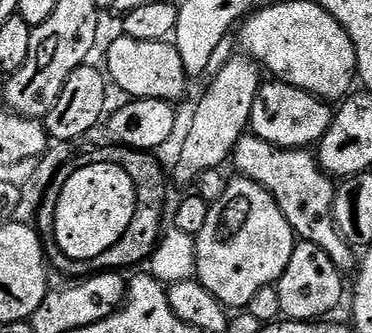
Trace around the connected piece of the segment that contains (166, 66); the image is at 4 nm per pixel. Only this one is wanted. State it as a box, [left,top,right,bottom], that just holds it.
[105,35,189,102]

